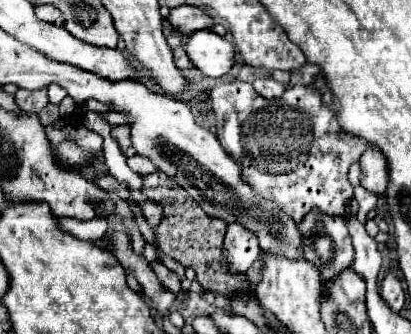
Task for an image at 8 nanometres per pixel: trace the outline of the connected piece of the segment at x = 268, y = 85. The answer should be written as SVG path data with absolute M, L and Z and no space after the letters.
M261 77L261 79L253 81L253 89L265 99L275 99L275 97L281 97L285 87L281 83L277 83L275 79L271 79L271 77Z

